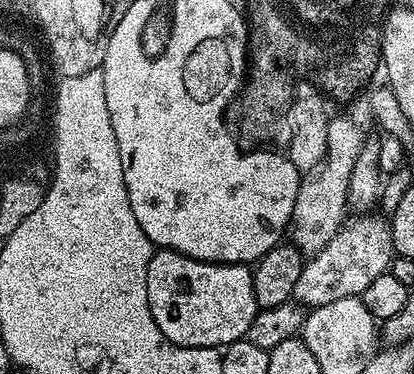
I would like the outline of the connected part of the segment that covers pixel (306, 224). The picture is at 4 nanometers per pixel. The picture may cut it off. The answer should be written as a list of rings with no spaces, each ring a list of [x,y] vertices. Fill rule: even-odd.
[[[332,115],[328,122],[327,152],[322,164],[300,183],[297,202],[293,202],[289,236],[304,257],[310,258],[325,250],[348,219],[350,175],[364,149],[362,126],[347,116]]]

